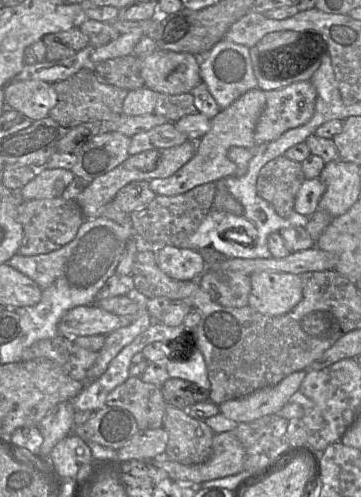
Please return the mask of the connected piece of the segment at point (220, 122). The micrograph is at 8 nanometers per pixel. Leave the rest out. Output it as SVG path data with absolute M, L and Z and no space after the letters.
M256 88L244 93L227 108L221 109L211 119L209 131L196 142L195 155L172 176L148 181L150 188L157 195L174 196L186 193L196 186L216 183L233 176L237 171L237 165L228 158L228 149L232 146L252 148L256 145L254 131L265 102L265 92Z

